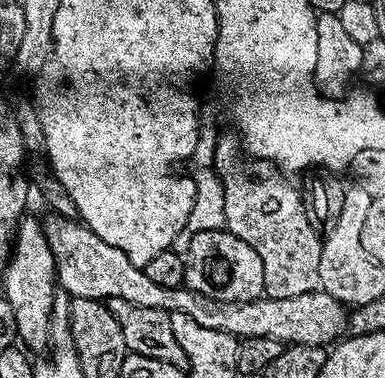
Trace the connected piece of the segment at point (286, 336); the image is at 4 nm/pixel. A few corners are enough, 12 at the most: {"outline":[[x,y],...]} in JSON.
{"outline":[[83,222],[43,223],[59,289],[186,312],[240,340],[327,347],[349,311],[317,288],[219,302],[161,288]]}

